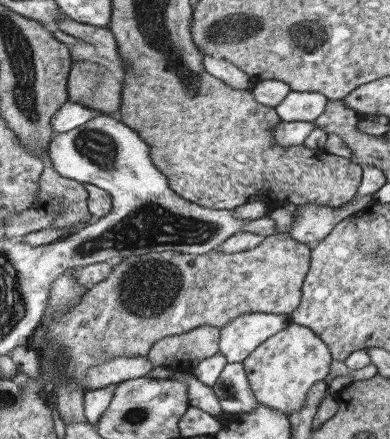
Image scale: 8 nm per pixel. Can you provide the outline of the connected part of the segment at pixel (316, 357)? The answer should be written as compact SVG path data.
M294 322L257 345L242 361L257 405L292 415L304 405L308 388L327 376L331 355L327 345L311 330Z

